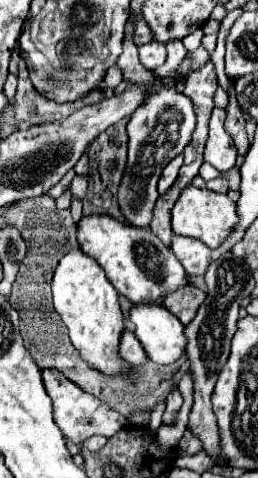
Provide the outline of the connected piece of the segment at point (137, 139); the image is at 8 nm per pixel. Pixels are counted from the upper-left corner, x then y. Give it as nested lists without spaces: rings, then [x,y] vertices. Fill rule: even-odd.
[[[166,85],[166,89],[158,89],[158,93],[150,93],[146,97],[146,105],[140,105],[128,121],[128,167],[124,179],[120,183],[120,209],[130,225],[148,227],[152,221],[152,209],[158,199],[156,183],[160,179],[162,169],[184,151],[186,143],[194,131],[194,105],[192,101],[176,91],[176,87]]]

